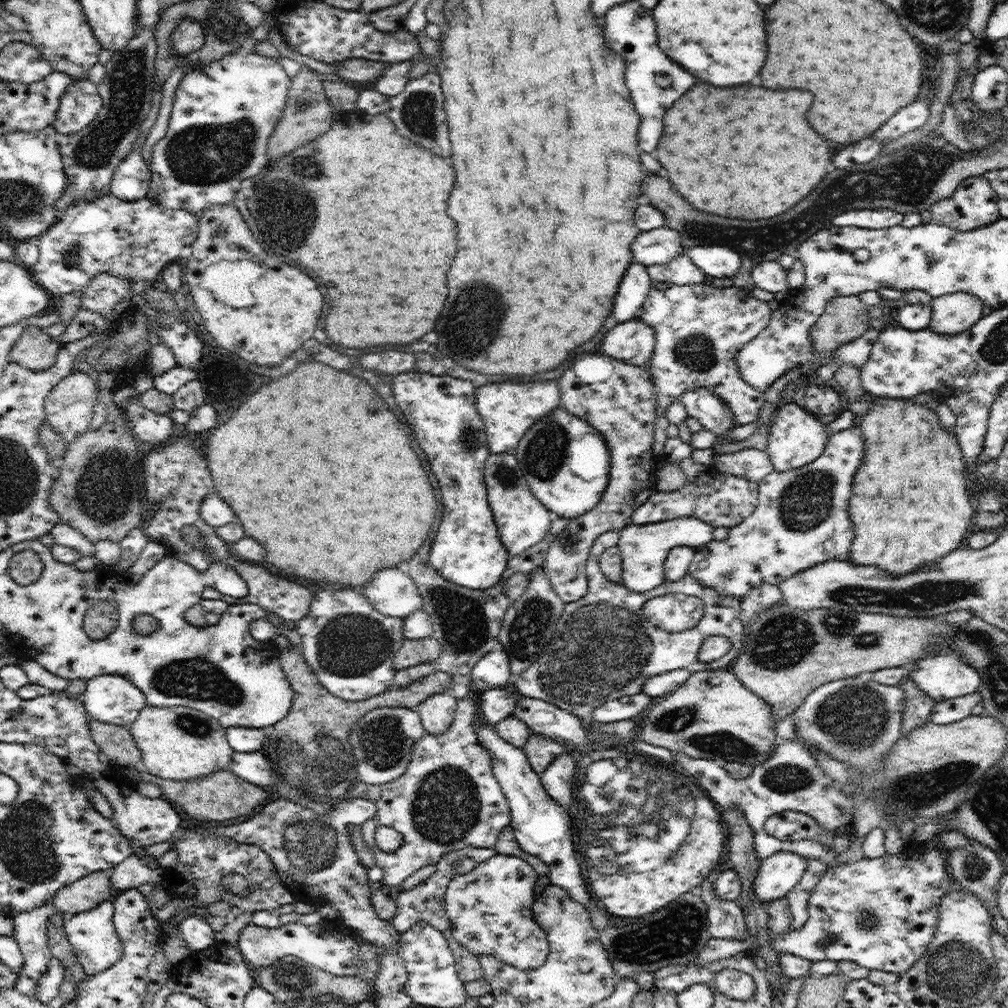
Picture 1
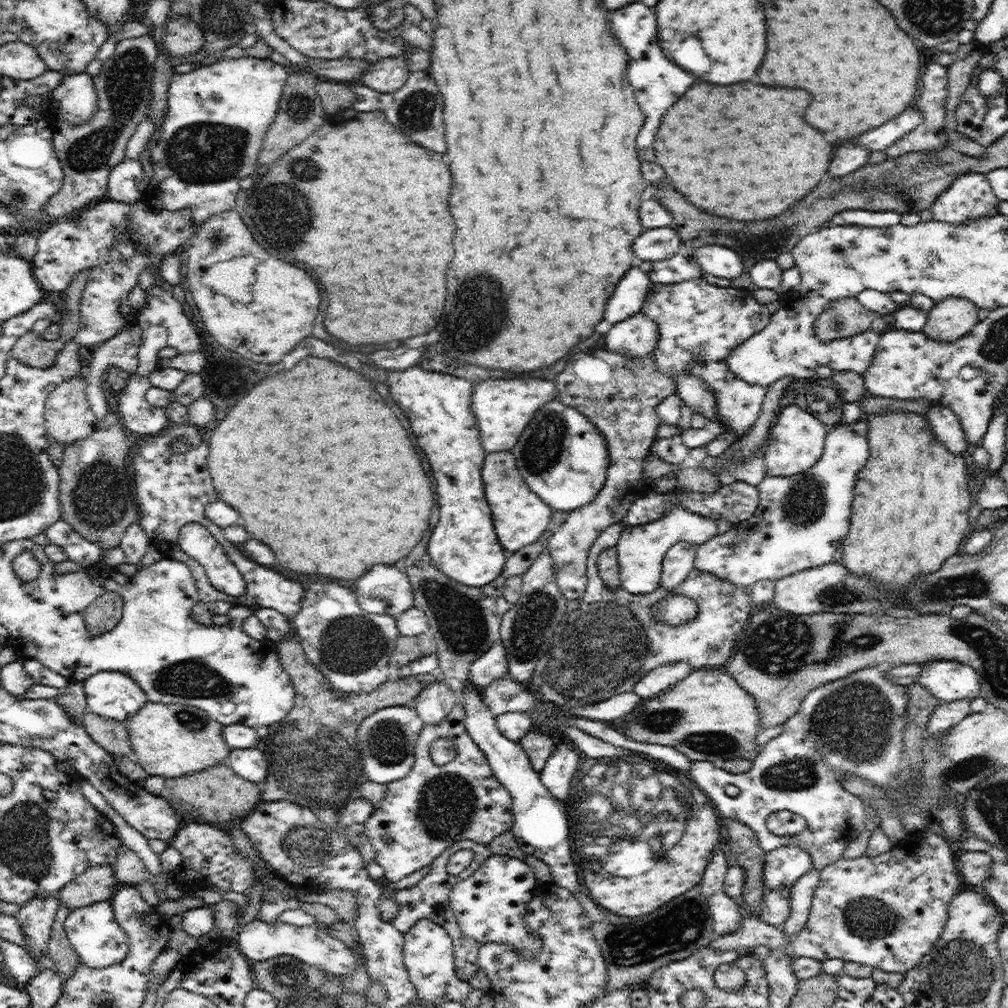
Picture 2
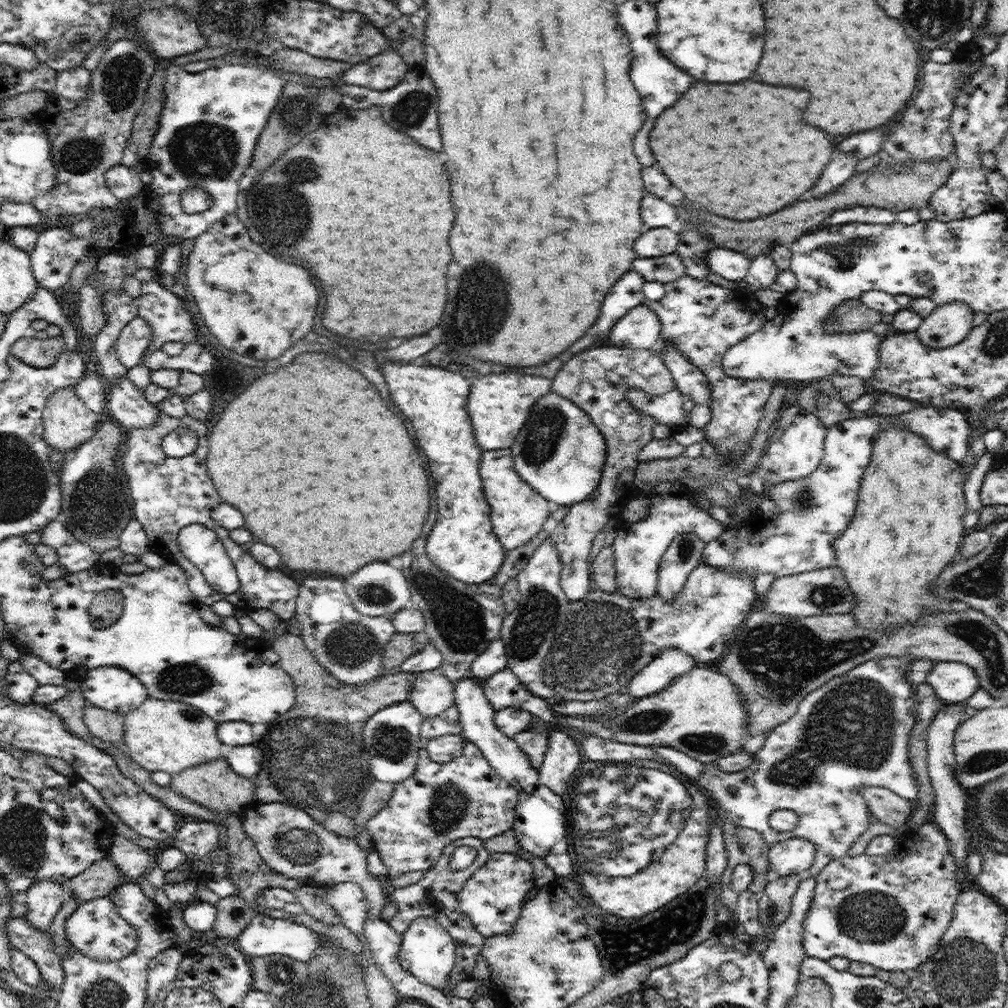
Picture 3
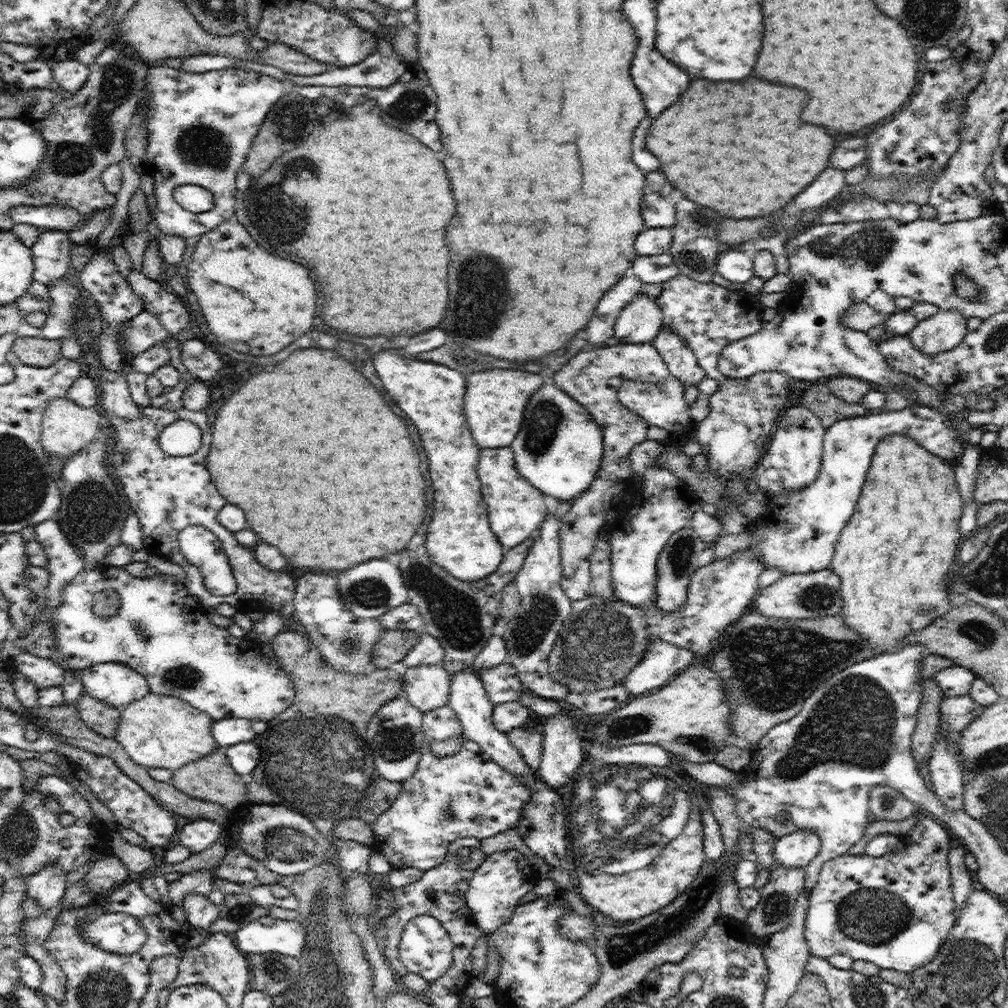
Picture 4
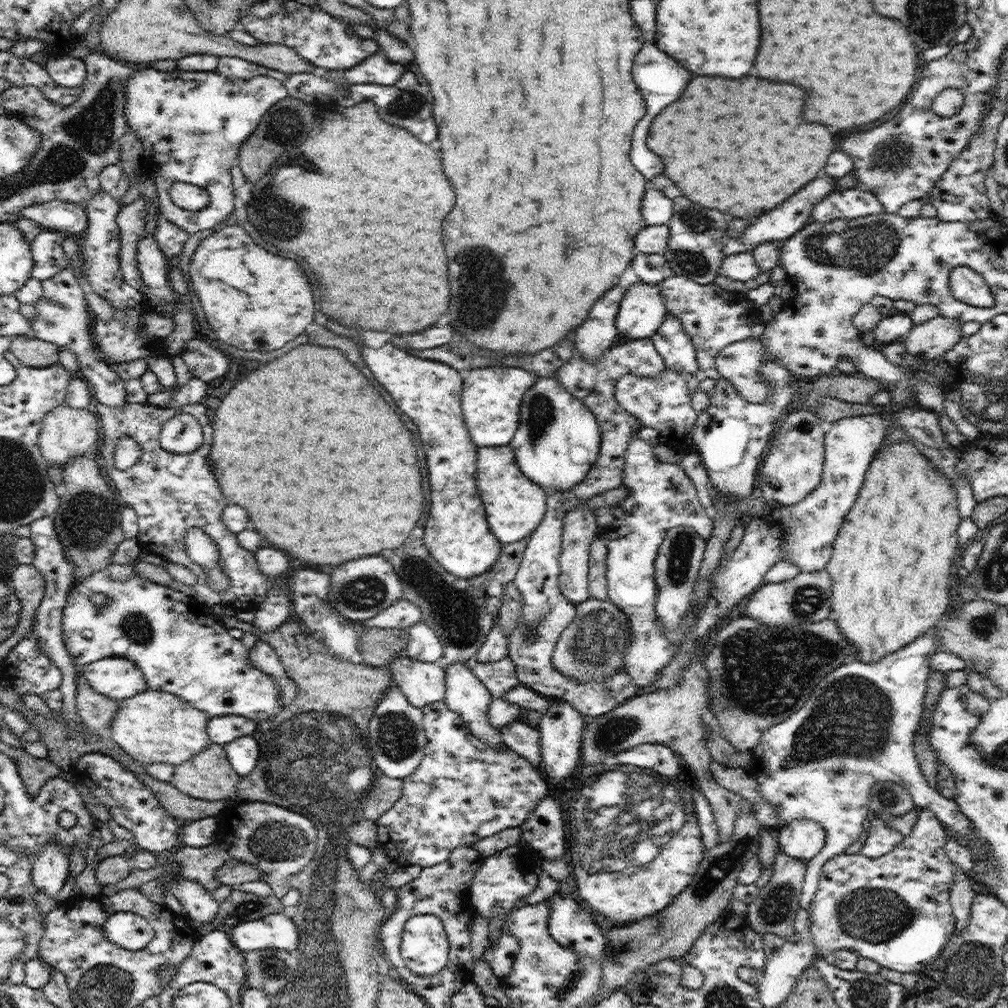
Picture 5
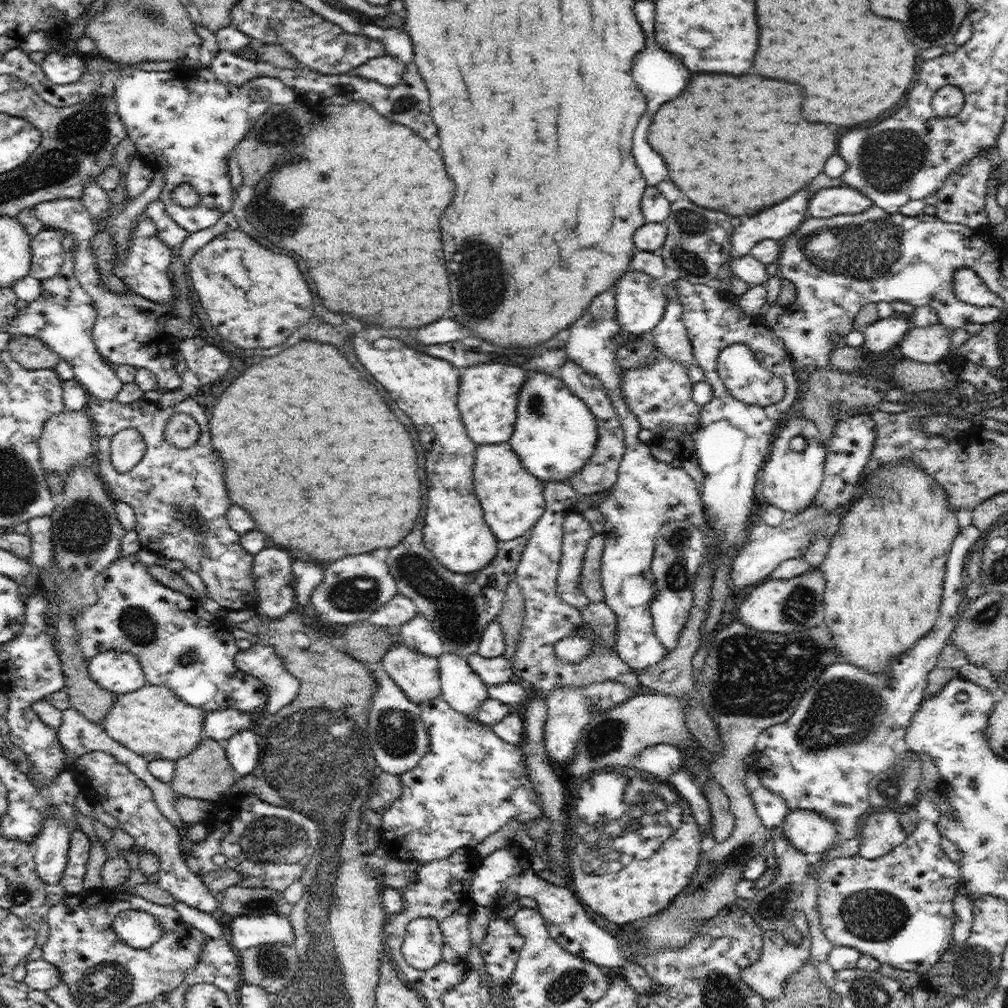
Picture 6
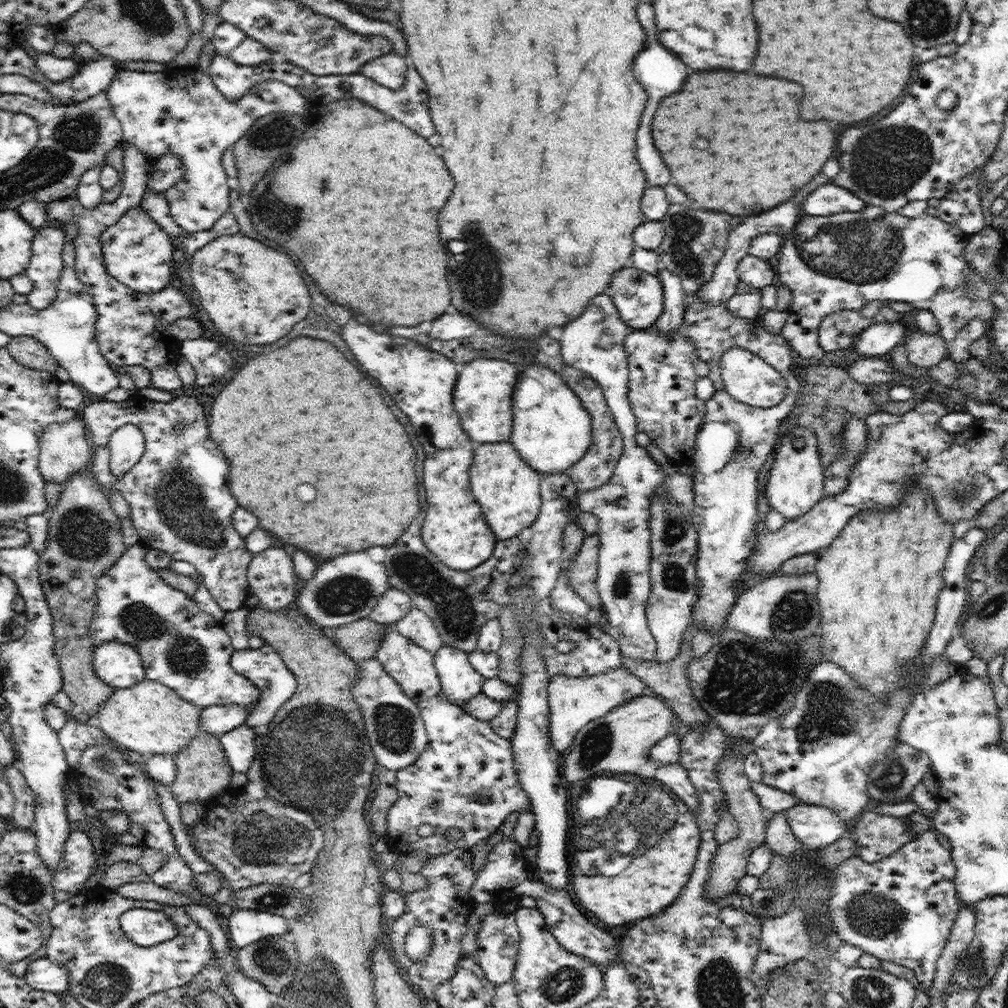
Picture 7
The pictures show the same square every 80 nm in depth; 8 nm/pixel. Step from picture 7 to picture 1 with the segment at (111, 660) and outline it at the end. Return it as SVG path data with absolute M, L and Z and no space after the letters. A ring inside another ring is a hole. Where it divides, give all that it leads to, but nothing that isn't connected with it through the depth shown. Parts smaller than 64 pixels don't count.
M104 674L87 680L84 696L88 715L130 731L146 707L144 694L125 677Z

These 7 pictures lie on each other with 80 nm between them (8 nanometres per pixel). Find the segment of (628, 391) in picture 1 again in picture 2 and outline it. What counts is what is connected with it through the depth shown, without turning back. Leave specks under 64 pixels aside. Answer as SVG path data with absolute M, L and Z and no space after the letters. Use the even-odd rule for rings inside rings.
M596 348L596 350L590 350L590 352L574 354L574 358L566 364L562 374L558 374L555 386L558 390L557 399L562 404L583 412L602 433L608 446L609 461L611 462L604 486L598 496L595 496L590 504L567 513L565 522L555 528L548 541L547 551L554 563L555 581L562 596L567 601L573 601L582 598L585 593L587 587L587 556L596 538L611 524L621 523L621 520L630 510L631 504L637 498L642 497L648 489L643 475L644 461L651 452L652 445L658 440L656 430L662 423L657 413L658 403L662 402L663 398L674 394L676 385L672 378L657 369L657 363L654 362L652 354L649 354L646 358L632 358L606 348Z

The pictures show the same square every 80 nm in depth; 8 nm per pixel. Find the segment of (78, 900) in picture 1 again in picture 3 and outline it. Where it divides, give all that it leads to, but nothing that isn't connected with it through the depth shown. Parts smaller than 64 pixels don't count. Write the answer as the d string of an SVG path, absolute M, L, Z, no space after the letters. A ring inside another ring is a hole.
M110 857L98 860L90 865L90 868L70 879L71 894L80 904L95 898L110 897L118 887L120 873Z

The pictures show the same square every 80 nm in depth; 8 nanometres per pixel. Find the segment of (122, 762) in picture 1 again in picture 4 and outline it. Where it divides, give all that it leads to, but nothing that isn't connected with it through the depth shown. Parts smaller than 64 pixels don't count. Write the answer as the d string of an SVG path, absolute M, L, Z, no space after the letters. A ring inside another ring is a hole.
M82 692L76 708L80 719L92 731L106 738L116 736L118 723L120 723L121 709L116 709L87 693Z

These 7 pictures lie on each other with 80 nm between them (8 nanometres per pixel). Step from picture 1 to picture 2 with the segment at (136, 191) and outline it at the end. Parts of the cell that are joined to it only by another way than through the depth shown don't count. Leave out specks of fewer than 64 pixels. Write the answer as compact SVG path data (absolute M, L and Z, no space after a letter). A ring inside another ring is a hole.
M125 158L108 176L108 196L116 202L132 205L142 199L149 184L141 162Z

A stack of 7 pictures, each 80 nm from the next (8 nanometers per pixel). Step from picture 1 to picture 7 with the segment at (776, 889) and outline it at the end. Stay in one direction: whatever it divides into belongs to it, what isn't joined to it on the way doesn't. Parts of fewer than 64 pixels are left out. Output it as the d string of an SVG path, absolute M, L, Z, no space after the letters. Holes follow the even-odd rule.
M797 803L785 811L787 821L805 850L824 848L847 835L847 825L825 806Z

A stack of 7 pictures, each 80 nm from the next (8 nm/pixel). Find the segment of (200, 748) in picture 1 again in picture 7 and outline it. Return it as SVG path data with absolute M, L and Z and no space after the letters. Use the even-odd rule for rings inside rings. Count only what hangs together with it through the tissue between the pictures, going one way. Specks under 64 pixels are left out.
M145 679L142 683L134 685L128 689L114 689L112 695L100 705L98 713L94 715L96 726L104 731L111 739L114 739L118 744L135 750L145 757L154 754L170 754L174 757L185 746L190 744L190 741L200 731L200 712L201 708L180 698L178 694L168 687Z

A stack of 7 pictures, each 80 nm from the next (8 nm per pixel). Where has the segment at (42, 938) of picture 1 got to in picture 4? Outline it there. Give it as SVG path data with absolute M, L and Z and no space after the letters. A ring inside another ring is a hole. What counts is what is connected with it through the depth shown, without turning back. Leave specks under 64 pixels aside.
M47 862L40 871L26 878L27 897L33 898L37 906L48 911L57 911L66 887L65 872L55 862Z

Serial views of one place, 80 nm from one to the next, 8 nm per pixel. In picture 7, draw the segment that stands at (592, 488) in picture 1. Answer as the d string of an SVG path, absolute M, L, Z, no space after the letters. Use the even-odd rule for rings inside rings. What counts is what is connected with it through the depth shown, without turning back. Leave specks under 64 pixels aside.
M530 366L516 381L513 396L513 429L509 441L520 456L537 472L558 474L574 466L592 447L592 423L590 413L582 406L582 401L567 385L564 377L558 376L547 366Z

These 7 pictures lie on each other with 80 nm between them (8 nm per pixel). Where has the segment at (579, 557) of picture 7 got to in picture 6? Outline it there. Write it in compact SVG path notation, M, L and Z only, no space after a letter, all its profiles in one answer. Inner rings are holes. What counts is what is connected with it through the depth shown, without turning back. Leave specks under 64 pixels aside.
M595 534L587 544L581 572L581 589L590 603L602 602L605 599L601 579L601 558L605 538L603 534Z

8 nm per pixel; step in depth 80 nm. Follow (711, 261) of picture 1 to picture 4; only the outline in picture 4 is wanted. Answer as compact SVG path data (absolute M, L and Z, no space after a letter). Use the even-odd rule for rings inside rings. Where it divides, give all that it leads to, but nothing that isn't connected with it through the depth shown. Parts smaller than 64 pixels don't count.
M740 249L721 251L716 259L716 272L730 282L744 283L754 276L753 257Z

